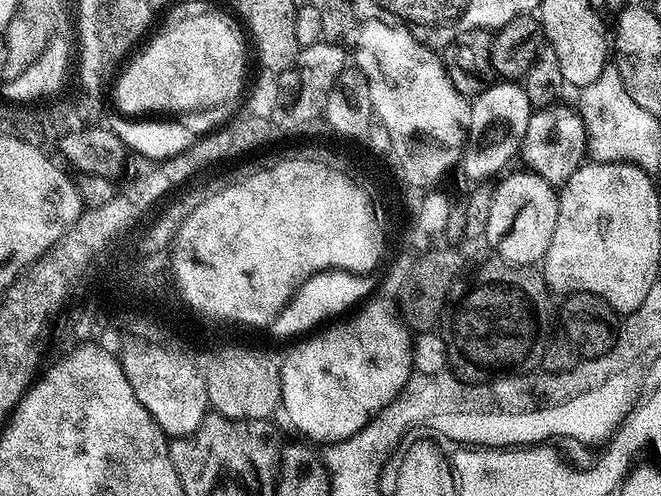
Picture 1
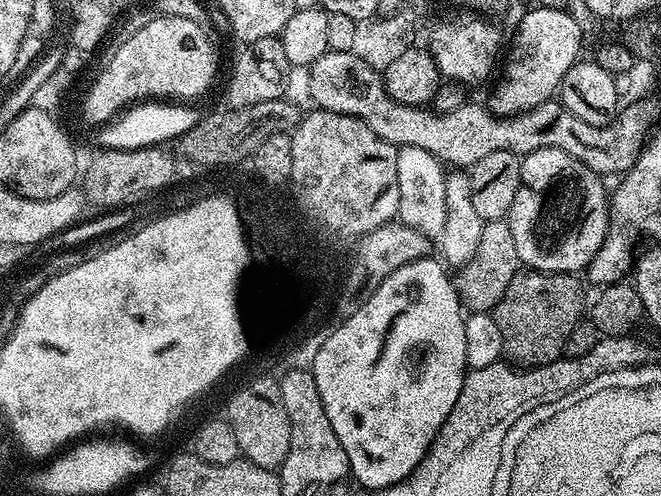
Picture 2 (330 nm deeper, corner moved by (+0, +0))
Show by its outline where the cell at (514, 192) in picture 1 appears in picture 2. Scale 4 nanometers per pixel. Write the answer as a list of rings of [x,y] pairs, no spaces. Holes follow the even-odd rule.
[[[543,148],[534,150],[521,159],[518,194],[514,194],[514,206],[510,206],[506,219],[510,234],[514,234],[518,258],[525,269],[569,274],[587,269],[608,233],[610,192],[609,189],[604,189],[603,183],[605,184],[605,181],[599,172],[590,170],[562,150]]]

